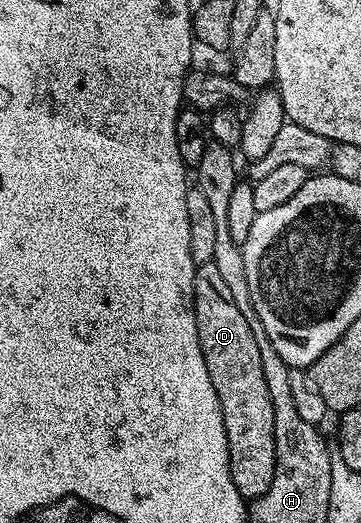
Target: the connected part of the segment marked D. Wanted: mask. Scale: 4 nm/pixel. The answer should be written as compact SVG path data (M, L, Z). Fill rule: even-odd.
M214 261L198 264L195 268L195 320L205 369L209 369L209 381L213 381L217 401L221 401L233 485L237 485L237 493L241 493L244 500L257 500L267 492L269 485L273 485L273 401L269 401L265 373L261 373L261 351L257 349L253 329L249 329L245 313L237 309L233 292Z

